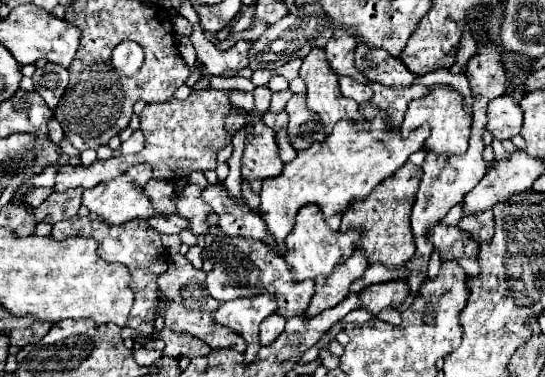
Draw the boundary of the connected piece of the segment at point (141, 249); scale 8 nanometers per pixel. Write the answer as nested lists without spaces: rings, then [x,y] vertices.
[[[74,217],[74,219],[66,219],[66,221],[60,221],[54,225],[54,231],[52,231],[54,239],[66,239],[66,237],[74,237],[74,235],[94,237],[98,241],[98,255],[104,261],[118,261],[122,265],[128,265],[128,269],[132,273],[130,285],[136,295],[142,295],[142,299],[162,299],[156,277],[168,269],[168,255],[160,241],[160,233],[152,231],[152,227],[144,219],[130,221],[124,225],[112,225],[106,221],[92,221],[92,223],[84,225],[84,219]]]

